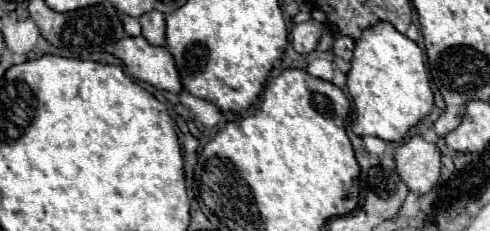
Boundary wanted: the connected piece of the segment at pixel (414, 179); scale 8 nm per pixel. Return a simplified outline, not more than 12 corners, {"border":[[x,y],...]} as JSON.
{"border":[[412,137],[394,153],[412,193],[426,195],[440,179],[440,151]]}

